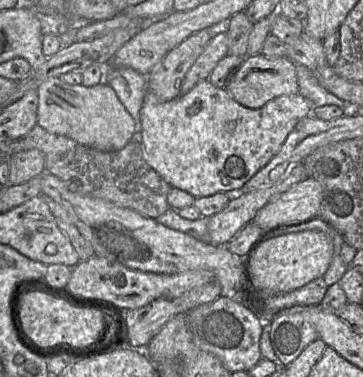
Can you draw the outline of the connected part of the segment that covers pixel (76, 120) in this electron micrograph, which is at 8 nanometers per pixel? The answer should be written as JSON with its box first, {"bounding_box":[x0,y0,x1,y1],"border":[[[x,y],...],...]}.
{"bounding_box":[37,77,138,151],"border":[[[60,77],[48,78],[38,87],[37,125],[49,133],[67,136],[100,151],[118,151],[138,130],[135,119],[119,100],[114,89],[104,81],[94,86],[70,85]]]}

